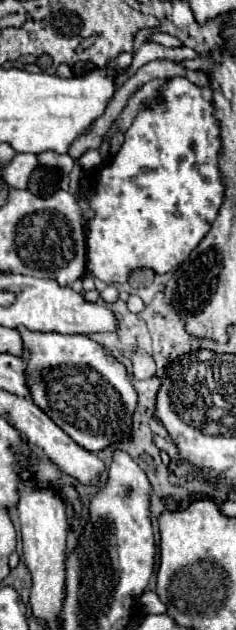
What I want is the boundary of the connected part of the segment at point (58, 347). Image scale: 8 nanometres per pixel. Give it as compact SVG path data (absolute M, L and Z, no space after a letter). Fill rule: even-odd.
M19 328L19 334L25 342L25 348L31 352L27 358L27 384L31 386L33 402L81 448L89 452L99 452L105 446L131 438L131 414L137 404L137 392L131 386L131 376L123 364L119 364L105 348L87 336L73 334L45 334L45 332L29 332L27 328Z

